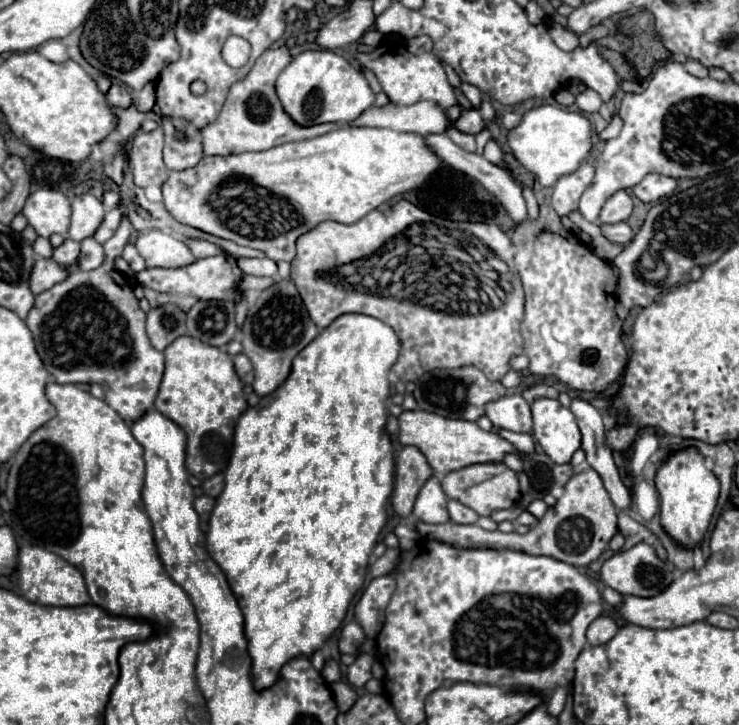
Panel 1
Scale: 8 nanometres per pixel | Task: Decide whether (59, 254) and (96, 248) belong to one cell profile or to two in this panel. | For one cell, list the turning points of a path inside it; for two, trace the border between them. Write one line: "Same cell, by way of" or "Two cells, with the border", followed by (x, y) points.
Two cells, with the border (76, 269), (77, 260), (80, 254), (80, 243)

